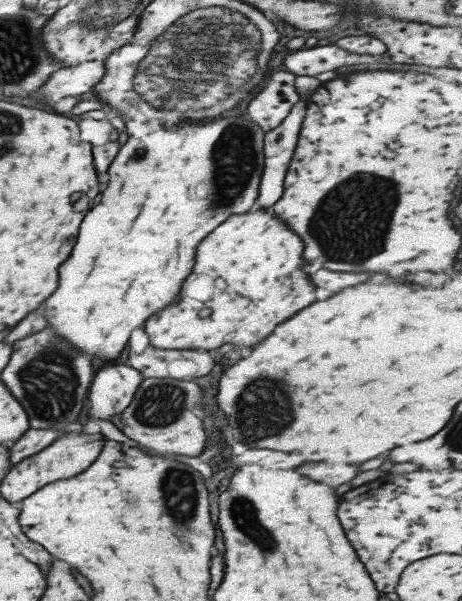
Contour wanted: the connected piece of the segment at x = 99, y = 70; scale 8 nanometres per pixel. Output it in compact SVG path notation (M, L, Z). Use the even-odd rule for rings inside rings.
M105 60L87 61L77 66L59 67L43 86L41 96L34 96L43 102L55 104L65 96L79 96L94 90L105 74Z

